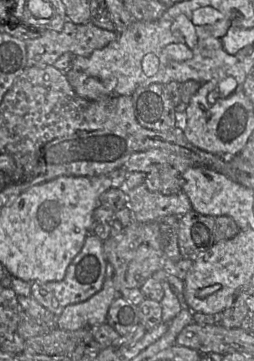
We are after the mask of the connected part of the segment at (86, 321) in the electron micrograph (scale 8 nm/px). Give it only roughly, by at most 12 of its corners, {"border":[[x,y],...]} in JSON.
{"border":[[108,262],[102,289],[66,306],[56,327],[76,331],[105,323],[117,296]]}

